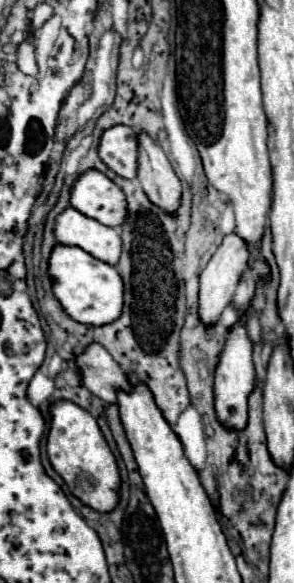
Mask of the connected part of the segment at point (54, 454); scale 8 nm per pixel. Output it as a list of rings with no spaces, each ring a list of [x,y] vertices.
[[[55,400],[49,406],[49,414],[51,426],[47,436],[47,456],[53,470],[65,480],[71,494],[83,504],[97,512],[113,510],[119,498],[119,470],[95,418],[81,406],[75,406],[75,402],[67,400]]]

